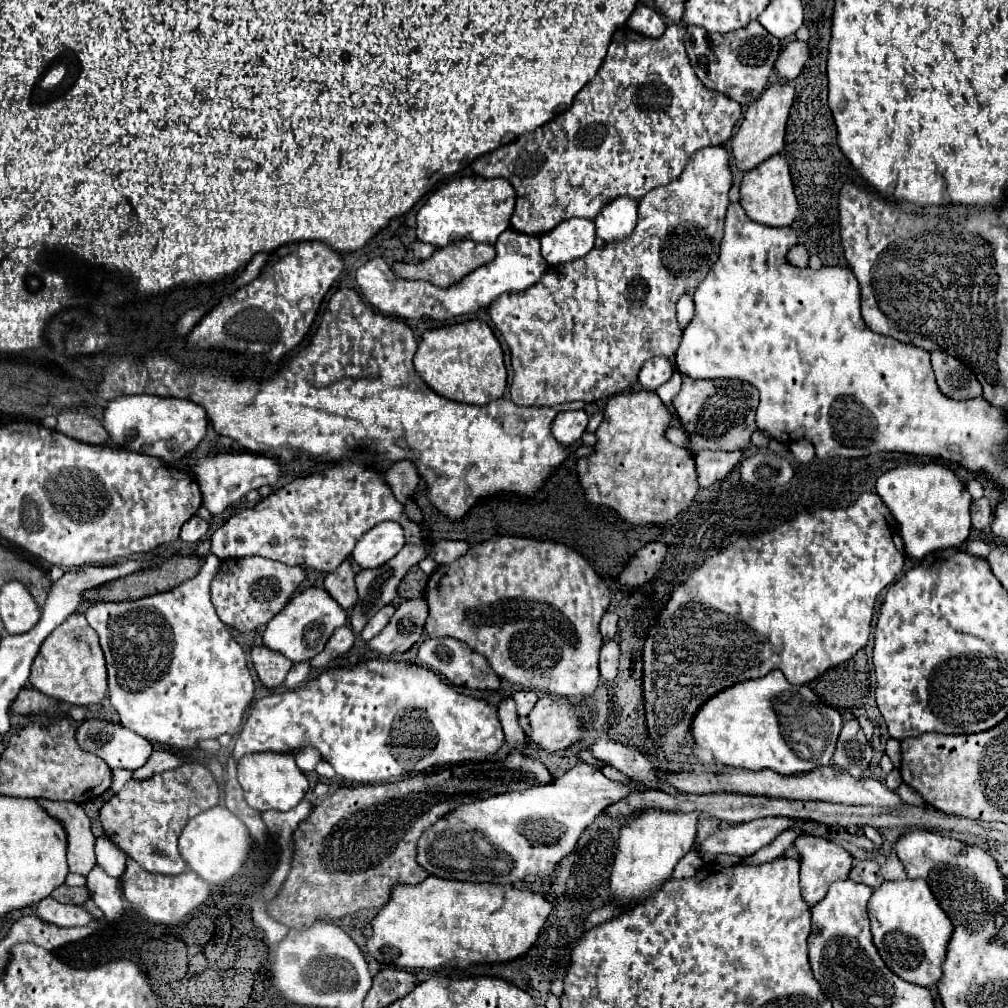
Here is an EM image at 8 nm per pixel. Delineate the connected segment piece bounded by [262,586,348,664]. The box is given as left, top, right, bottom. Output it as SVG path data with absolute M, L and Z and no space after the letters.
M310 586L304 592L300 592L296 598L292 598L286 604L286 608L282 612L278 612L266 624L262 642L264 642L264 646L284 654L288 660L298 664L298 662L304 662L304 660L316 656L318 652L322 652L322 648L326 646L326 642L334 634L334 630L342 628L346 624L348 624L348 614L340 608L340 604L336 604L336 600L332 600L332 596L328 596L328 592L324 592L324 588Z

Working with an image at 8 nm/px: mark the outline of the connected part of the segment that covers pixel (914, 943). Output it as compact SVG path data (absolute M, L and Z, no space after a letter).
M892 880L878 886L868 902L874 944L886 966L902 980L918 986L934 986L942 976L942 964L952 936L952 920L940 910L926 880Z

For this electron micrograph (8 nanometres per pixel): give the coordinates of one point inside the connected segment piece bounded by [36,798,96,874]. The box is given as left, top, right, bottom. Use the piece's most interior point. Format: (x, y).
(80, 852)

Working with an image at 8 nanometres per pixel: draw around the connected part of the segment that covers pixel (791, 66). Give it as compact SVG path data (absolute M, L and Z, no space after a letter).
M794 40L794 42L786 44L784 50L782 50L782 54L780 54L778 60L776 60L778 76L780 76L780 78L786 78L786 80L798 78L808 60L810 60L808 42Z

